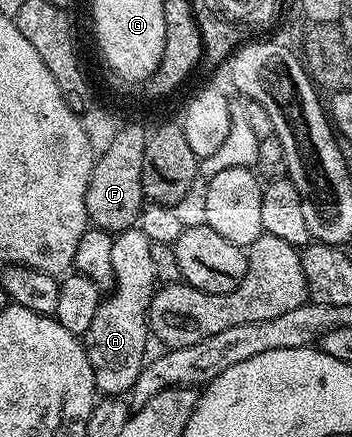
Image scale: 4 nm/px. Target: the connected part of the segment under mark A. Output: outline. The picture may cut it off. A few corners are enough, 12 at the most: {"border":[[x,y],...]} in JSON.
{"border":[[114,234],[115,290],[85,348],[96,390],[130,394],[148,356],[153,243]]}

